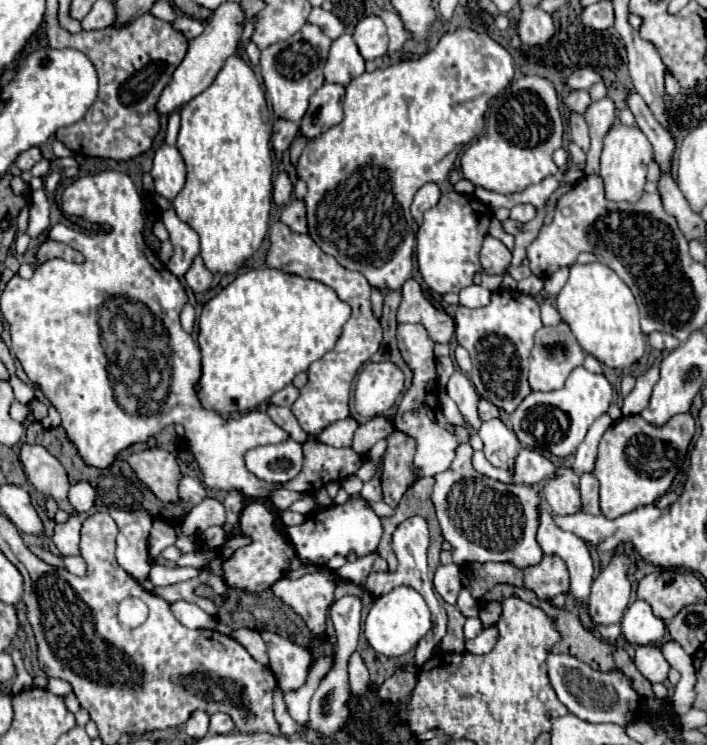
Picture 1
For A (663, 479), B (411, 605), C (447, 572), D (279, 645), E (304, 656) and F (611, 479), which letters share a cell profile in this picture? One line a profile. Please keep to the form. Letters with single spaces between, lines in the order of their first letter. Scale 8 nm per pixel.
A F
B
C
D E

